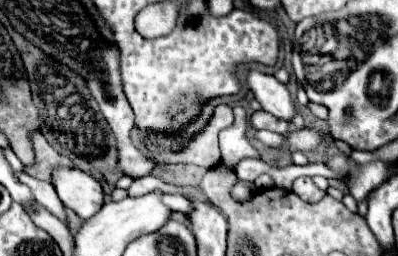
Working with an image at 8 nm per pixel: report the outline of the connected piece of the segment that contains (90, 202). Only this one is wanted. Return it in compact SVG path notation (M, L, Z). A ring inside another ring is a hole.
M58 166L52 174L52 186L66 208L74 210L80 218L92 218L104 204L100 182L78 168Z

